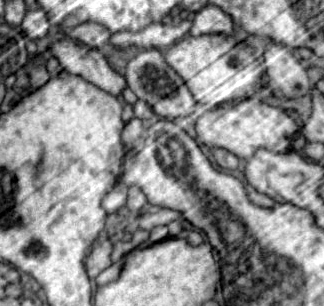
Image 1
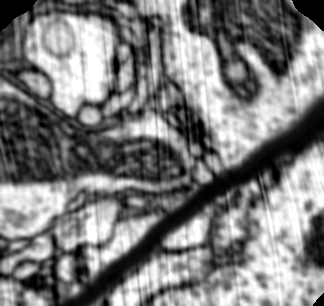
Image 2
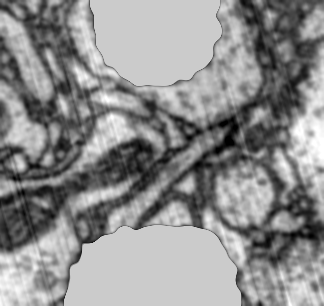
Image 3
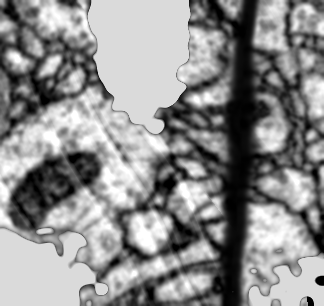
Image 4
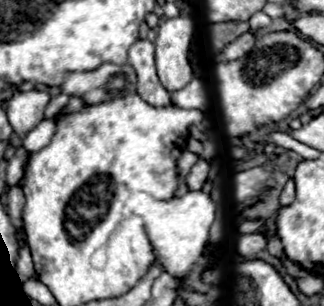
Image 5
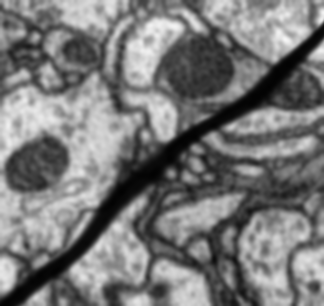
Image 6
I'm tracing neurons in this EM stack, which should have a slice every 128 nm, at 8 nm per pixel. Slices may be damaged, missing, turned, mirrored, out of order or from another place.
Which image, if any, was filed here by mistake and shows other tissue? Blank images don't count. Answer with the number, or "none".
none

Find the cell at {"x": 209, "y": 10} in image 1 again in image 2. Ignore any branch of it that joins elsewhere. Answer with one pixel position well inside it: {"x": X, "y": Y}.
{"x": 159, "y": 273}

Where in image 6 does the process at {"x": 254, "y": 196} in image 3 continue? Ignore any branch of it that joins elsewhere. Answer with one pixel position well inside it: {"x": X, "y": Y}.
{"x": 143, "y": 50}

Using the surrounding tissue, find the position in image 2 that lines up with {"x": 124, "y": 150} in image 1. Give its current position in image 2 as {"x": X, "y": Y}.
{"x": 208, "y": 147}

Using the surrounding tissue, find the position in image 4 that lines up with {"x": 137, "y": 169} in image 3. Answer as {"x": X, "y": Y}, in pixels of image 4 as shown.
{"x": 214, "y": 166}

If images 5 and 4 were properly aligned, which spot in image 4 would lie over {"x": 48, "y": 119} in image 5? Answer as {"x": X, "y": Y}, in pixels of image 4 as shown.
{"x": 60, "y": 88}

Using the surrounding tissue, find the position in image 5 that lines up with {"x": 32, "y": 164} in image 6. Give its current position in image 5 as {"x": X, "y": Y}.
{"x": 86, "y": 210}

